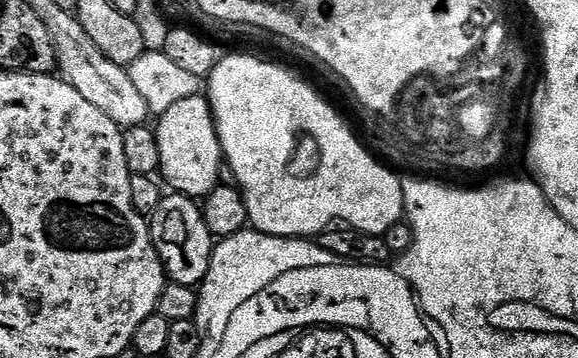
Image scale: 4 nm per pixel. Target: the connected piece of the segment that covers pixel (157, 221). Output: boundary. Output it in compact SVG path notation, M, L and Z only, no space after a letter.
M173 192L162 197L160 204L153 207L148 218L149 238L154 246L152 249L168 281L178 286L191 287L204 283L206 267L197 266L197 245L200 244L201 237L206 237L207 231L198 203L183 194Z

